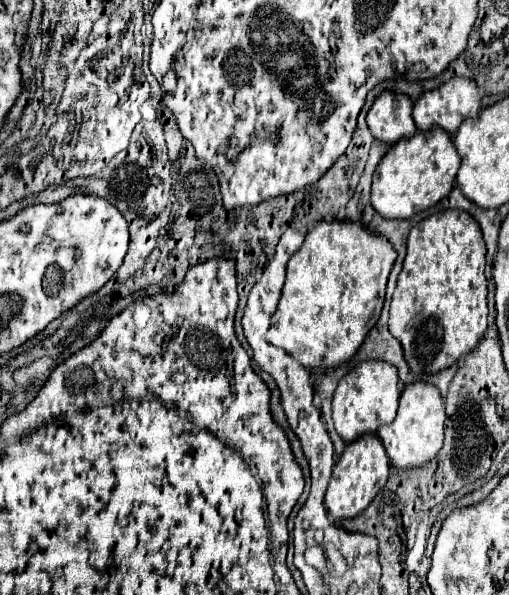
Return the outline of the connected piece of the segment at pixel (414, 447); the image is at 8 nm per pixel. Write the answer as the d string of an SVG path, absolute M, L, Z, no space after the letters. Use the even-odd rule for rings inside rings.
M422 382L406 386L400 396L398 416L394 418L394 422L378 430L378 438L382 440L392 466L412 470L428 464L438 454L444 442L444 404L438 388Z

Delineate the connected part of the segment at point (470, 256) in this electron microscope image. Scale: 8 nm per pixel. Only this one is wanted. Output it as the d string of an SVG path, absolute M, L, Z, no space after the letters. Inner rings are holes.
M444 210L434 214L410 230L408 252L404 258L404 268L394 290L390 304L388 330L400 340L404 348L404 358L412 374L436 374L450 368L454 362L464 358L476 344L484 338L488 324L486 308L486 274L484 274L486 244L482 240L480 226L464 210Z

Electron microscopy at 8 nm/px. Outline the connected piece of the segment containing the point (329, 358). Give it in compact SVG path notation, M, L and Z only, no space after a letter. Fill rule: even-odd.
M316 222L314 228L306 234L304 244L288 262L286 268L286 284L282 288L280 304L274 312L274 328L268 330L268 342L288 352L296 358L304 368L320 368L332 370L340 364L348 362L364 342L370 328L380 318L384 296L386 296L386 282L396 260L396 252L392 244L368 228L354 224L354 222Z

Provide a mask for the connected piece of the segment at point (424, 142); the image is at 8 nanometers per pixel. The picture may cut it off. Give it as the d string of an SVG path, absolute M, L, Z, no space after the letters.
M444 130L416 132L412 138L398 140L378 164L372 180L370 204L382 218L412 218L448 196L458 168L460 156Z

